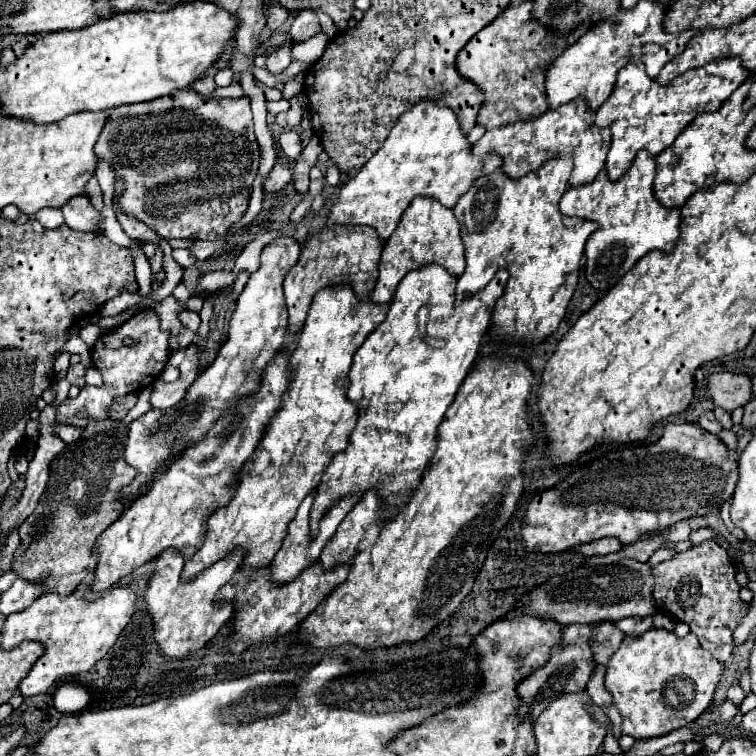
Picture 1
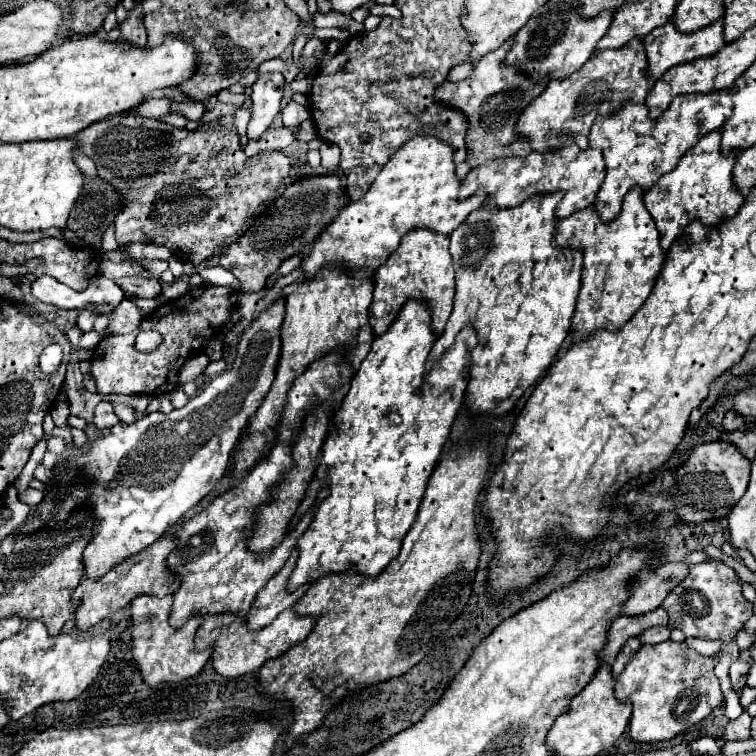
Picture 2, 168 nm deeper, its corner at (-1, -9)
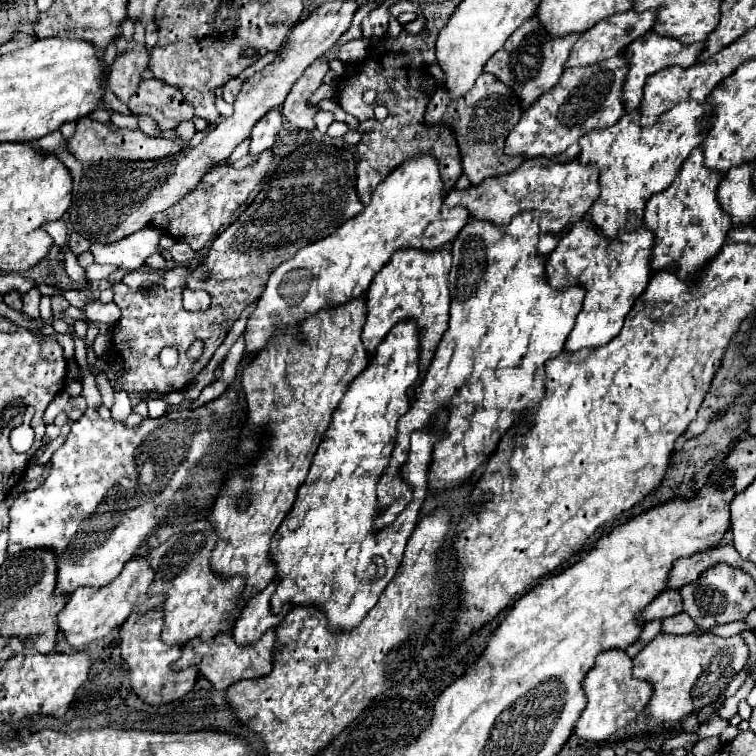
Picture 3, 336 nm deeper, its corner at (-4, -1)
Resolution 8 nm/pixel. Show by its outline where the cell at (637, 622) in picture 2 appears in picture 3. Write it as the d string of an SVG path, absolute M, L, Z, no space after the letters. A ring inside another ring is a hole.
M663 591L659 593L659 597L655 597L641 613L639 619L641 621L655 621L655 619L665 619L665 617L673 617L677 613L683 611L683 603L679 597L679 591Z

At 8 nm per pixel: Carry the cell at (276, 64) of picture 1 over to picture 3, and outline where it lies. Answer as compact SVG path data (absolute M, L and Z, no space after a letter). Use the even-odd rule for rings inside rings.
M277 109L265 113L251 131L251 155L259 155L273 145L275 135L281 131L281 113Z

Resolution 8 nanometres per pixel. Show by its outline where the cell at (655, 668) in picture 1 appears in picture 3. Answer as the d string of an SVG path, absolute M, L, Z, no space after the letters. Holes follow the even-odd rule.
M659 633L651 643L645 645L643 651L639 651L633 657L633 677L643 679L643 681L651 683L651 687L653 687L651 701L647 703L649 717L657 723L677 723L683 717L713 703L725 691L725 687L735 677L735 673L739 673L743 669L747 657L749 657L749 649L747 649L745 641L741 639L741 635L733 635L733 637L723 639L723 637L695 635L695 633L689 633L689 635Z

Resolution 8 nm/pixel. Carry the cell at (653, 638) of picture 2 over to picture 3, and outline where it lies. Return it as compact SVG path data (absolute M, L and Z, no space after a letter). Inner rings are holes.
M677 613L675 617L667 617L661 621L661 631L663 633L675 633L675 635L685 635L695 631L695 623L687 613Z

